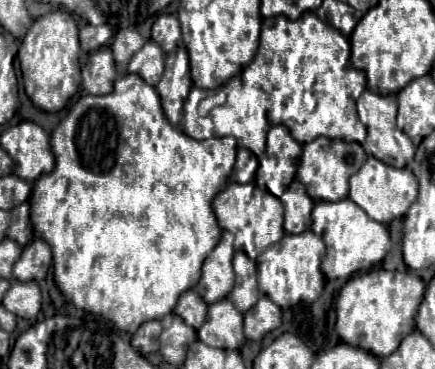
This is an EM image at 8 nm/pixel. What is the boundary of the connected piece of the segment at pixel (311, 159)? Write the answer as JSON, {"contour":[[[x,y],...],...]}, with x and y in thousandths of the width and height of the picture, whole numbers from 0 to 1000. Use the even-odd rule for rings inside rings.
{"contour":[[[731,371],[699,393],[694,436],[685,453],[685,491],[703,501],[703,518],[722,545],[782,545],[800,534],[800,485],[832,453],[837,436],[841,415],[828,388]]]}

